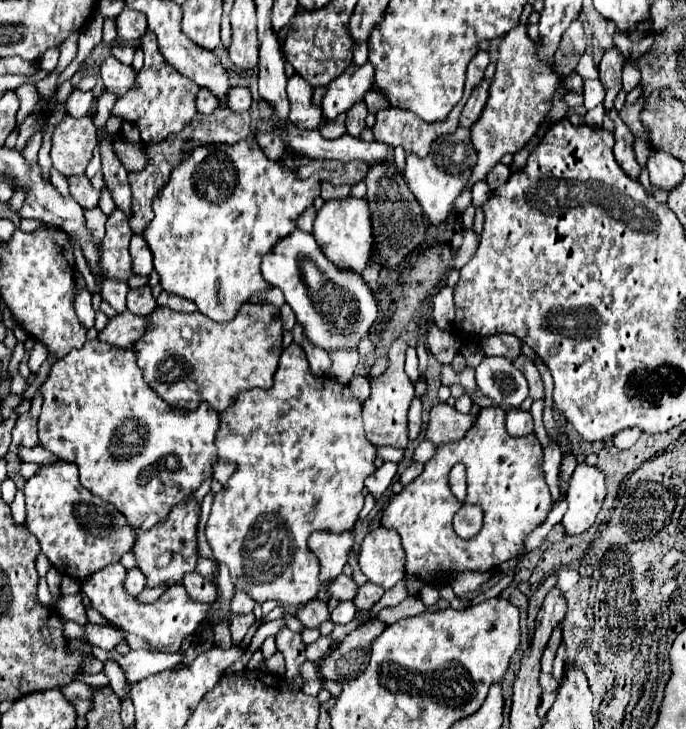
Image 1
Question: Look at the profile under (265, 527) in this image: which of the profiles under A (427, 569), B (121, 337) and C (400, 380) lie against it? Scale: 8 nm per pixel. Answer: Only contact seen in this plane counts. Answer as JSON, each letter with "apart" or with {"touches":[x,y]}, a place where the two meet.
{"A":"apart","B":"apart","C":{"touches":[363,427]}}

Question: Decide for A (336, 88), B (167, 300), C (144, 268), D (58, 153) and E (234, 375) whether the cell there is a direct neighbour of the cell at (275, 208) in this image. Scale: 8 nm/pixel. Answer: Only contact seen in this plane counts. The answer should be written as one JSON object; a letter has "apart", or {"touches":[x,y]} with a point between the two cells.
{"A":"apart","B":{"touches":[181,297]},"C":{"touches":[149,249]},"D":"apart","E":{"touches":[221,321]}}

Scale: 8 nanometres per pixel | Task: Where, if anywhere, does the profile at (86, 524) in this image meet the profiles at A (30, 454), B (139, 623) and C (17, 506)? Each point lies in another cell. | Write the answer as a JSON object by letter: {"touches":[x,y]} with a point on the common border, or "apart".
{"A":{"touches":[49,463]},"B":{"touches":[99,570]},"C":{"touches":[24,505]}}

